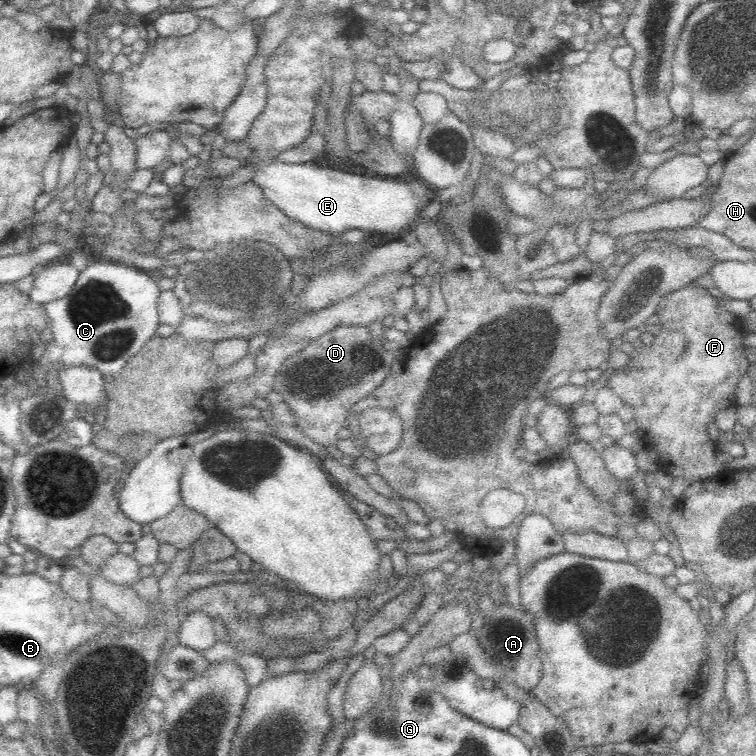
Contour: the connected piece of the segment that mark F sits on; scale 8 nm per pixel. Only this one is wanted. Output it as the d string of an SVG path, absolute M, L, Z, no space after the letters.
M694 283L671 292L660 301L656 309L660 316L658 325L662 327L660 334L650 345L637 346L634 362L616 369L604 382L605 387L614 391L624 405L634 408L633 421L644 434L643 446L656 452L661 470L666 470L673 478L683 478L689 484L710 480L726 468L723 461L716 458L720 450L716 441L708 436L707 428L710 422L714 422L717 412L736 406L736 384L747 374L750 364L743 345L746 330L742 319L728 312L723 299L712 296L702 283Z

